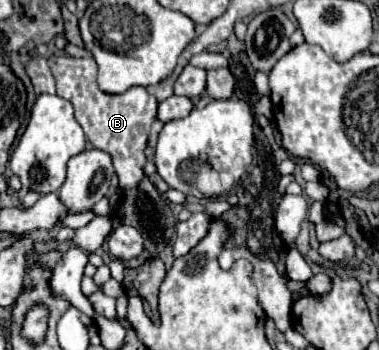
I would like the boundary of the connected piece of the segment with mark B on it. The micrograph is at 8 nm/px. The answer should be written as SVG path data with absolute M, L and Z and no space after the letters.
M51 55L47 61L57 81L57 95L71 101L75 119L83 127L89 143L95 149L107 151L111 155L115 173L119 177L119 187L135 187L145 175L145 147L151 125L157 117L157 99L145 87L131 87L131 91L121 95L105 95L97 87L97 63L93 57L75 59L71 55Z

